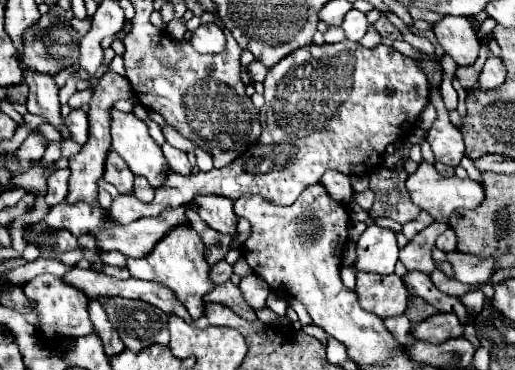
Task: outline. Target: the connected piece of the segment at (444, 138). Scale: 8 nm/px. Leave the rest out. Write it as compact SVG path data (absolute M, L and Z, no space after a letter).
M429 84L429 87L430 101L436 107L438 119L434 121L432 129L428 131L426 141L430 143L436 161L446 163L450 167L456 167L456 165L460 165L460 161L464 157L464 139L462 139L462 133L448 119L448 109L444 107L440 88L431 84Z

